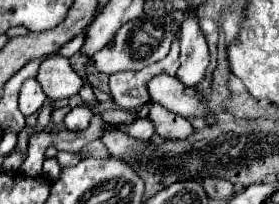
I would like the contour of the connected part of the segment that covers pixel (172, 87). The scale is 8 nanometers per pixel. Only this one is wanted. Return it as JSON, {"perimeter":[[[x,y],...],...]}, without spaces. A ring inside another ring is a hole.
{"perimeter":[[[157,75],[149,81],[149,103],[159,103],[165,109],[183,115],[183,117],[203,117],[205,123],[215,123],[205,113],[205,101],[193,87],[185,87],[177,77],[171,75]]]}

